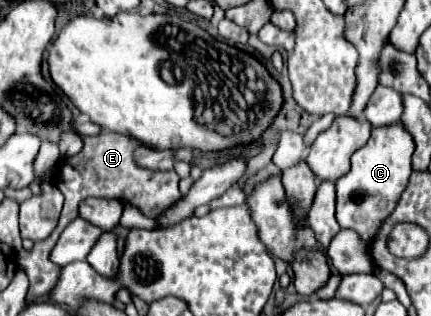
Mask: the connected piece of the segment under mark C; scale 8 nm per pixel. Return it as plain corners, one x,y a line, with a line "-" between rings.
401,122
373,128
369,142
359,148
351,156
351,170
337,180
337,222
341,228
355,230
365,244
365,254
375,270
375,262
371,256
371,244
385,218
395,210
401,194
407,188
411,176
411,154
413,154
413,138
401,130

